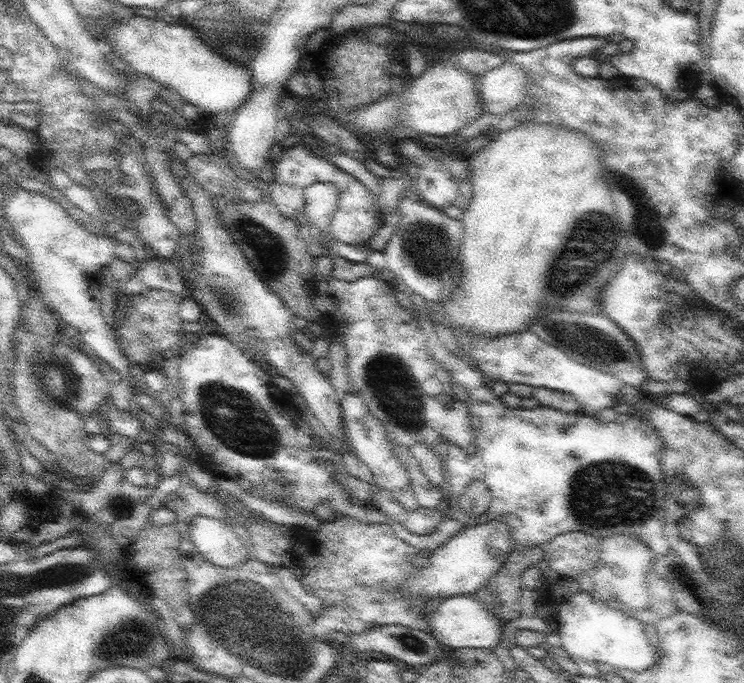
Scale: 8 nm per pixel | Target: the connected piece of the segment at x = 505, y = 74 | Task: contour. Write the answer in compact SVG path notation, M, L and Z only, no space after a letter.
M503 62L478 79L484 114L502 116L521 106L528 93L528 74L514 62Z

